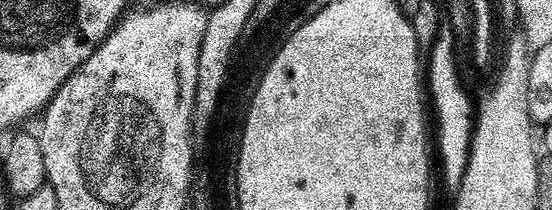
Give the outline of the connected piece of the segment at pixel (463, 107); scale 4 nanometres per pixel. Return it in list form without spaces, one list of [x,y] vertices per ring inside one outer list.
[[[444,22],[438,33],[432,48],[429,50],[426,69],[426,85],[430,103],[434,105],[434,137],[438,139],[438,149],[440,151],[440,159],[442,161],[442,171],[444,173],[444,181],[450,191],[457,190],[460,186],[461,179],[465,173],[465,167],[468,164],[470,142],[472,140],[472,129],[474,124],[474,103],[470,101],[469,95],[466,93],[456,69],[456,61],[454,59],[454,51],[456,52],[456,42],[450,23]]]

